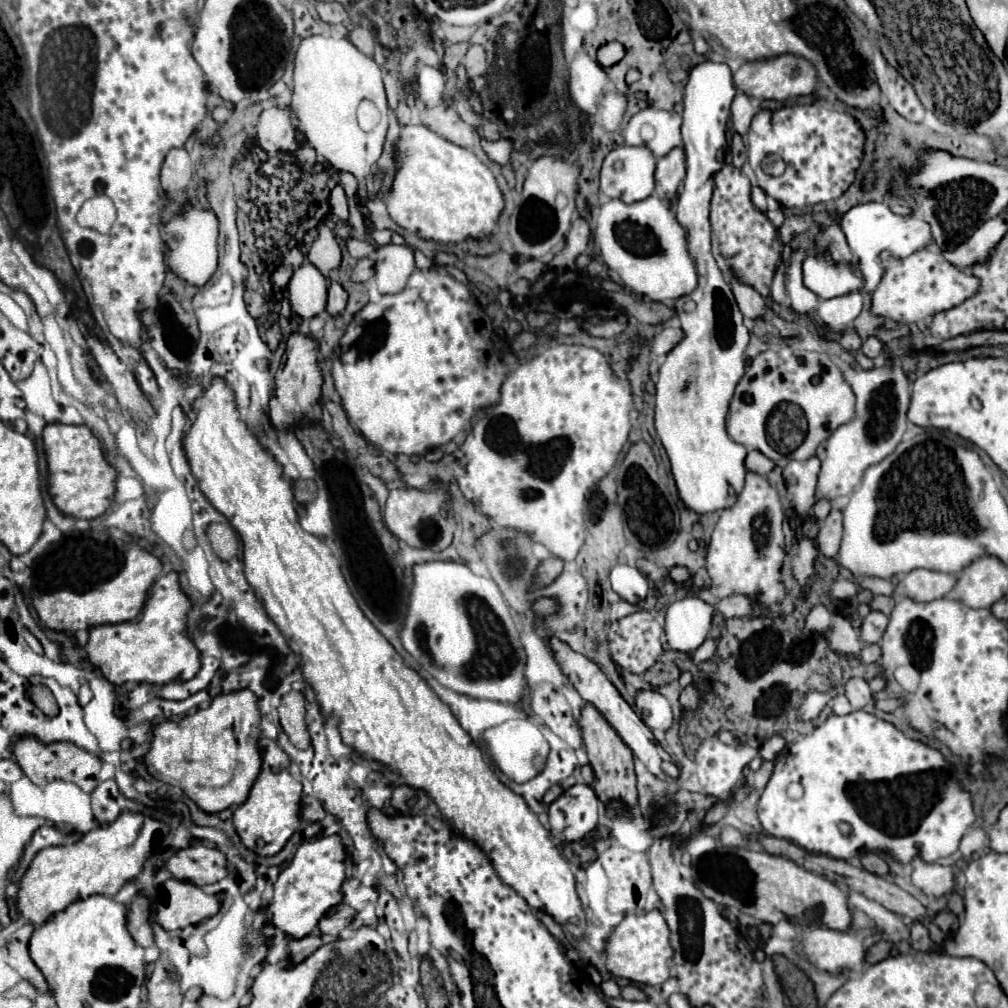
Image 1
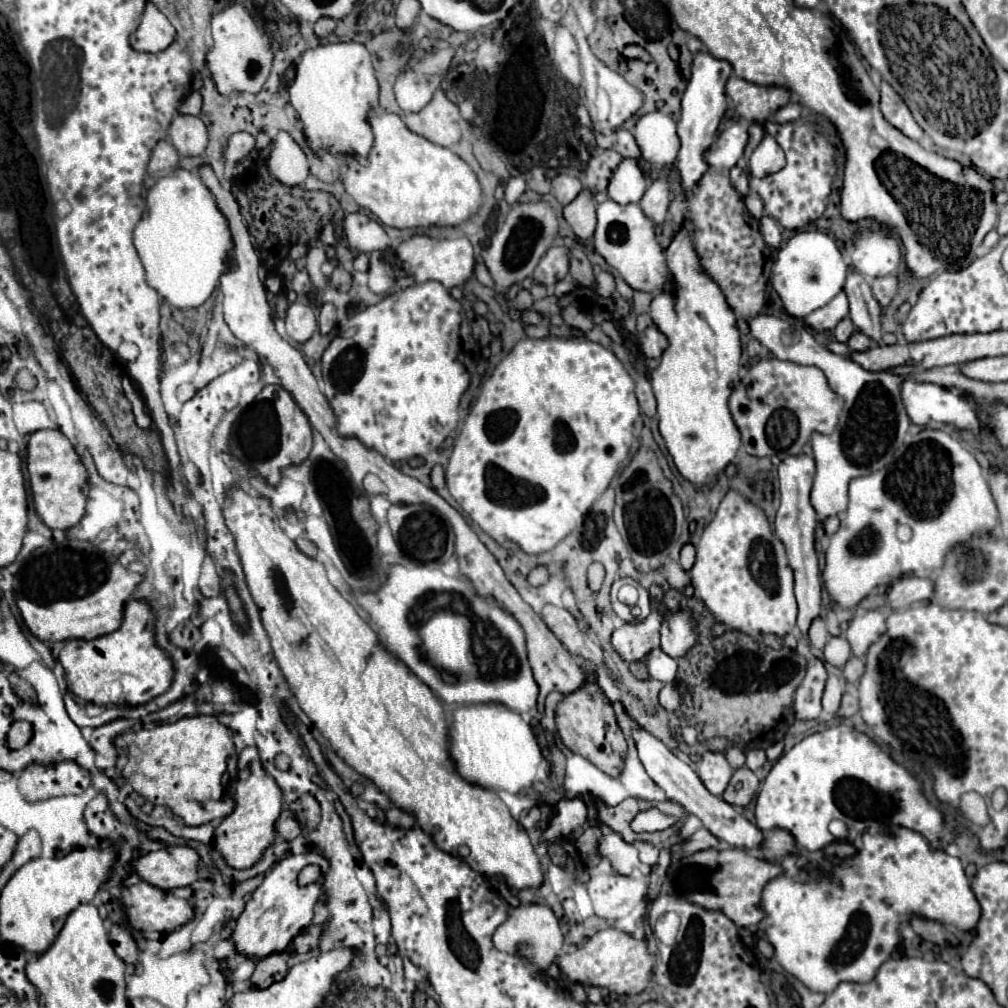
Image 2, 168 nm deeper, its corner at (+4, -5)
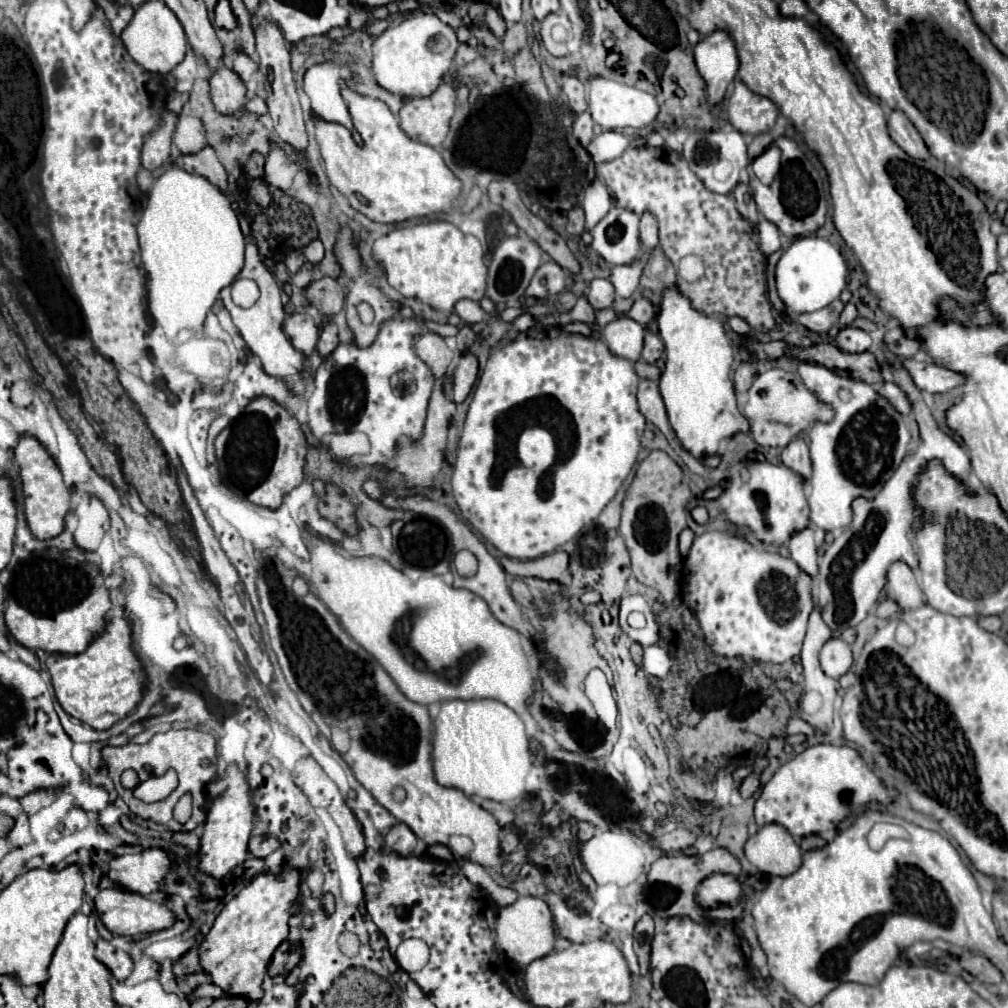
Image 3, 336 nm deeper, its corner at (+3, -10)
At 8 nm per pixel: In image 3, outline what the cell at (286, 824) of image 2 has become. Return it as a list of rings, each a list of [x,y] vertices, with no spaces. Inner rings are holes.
[[[252,836],[248,842],[248,852],[254,858],[266,858],[272,850],[280,848],[280,842],[276,838],[264,838],[264,836]]]

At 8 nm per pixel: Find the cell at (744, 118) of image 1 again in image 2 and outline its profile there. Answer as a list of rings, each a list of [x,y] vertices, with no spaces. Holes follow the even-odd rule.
[[[739,121],[733,123],[717,137],[713,145],[715,151],[705,153],[705,161],[711,165],[711,169],[719,169],[719,167],[731,169],[743,157],[747,137],[749,137],[747,129]]]

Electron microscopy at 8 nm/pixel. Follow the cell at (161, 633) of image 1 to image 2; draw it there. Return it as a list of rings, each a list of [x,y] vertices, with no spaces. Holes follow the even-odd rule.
[[[131,599],[125,605],[123,623],[117,631],[91,641],[71,639],[59,655],[67,673],[69,691],[87,703],[97,705],[143,705],[171,687],[173,659],[157,645],[155,611],[145,599]]]

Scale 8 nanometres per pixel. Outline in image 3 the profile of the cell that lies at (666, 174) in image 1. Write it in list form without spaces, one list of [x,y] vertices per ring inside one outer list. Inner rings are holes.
[[[644,212],[640,220],[640,244],[648,250],[654,250],[658,246],[658,224],[650,212]]]

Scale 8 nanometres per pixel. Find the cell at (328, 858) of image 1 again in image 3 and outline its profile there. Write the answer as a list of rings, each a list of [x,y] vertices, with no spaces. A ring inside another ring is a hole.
[[[286,870],[280,876],[260,874],[254,876],[216,916],[210,932],[198,946],[202,972],[212,978],[212,984],[220,986],[226,996],[242,996],[250,1002],[262,998],[262,980],[274,950],[288,936],[290,908],[298,898],[300,872]]]

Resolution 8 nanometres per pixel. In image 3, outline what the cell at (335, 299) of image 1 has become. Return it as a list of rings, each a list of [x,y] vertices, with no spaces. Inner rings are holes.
[[[328,322],[324,328],[322,328],[322,334],[320,334],[320,340],[318,340],[318,354],[322,358],[328,358],[328,354],[332,354],[332,350],[338,346],[338,328],[334,322]]]

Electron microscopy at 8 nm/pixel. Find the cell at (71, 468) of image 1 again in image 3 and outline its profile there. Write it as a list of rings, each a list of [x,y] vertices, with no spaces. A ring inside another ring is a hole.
[[[20,436],[14,448],[14,462],[20,468],[22,492],[24,492],[24,514],[30,532],[38,540],[50,540],[64,530],[64,518],[70,510],[70,494],[62,480],[62,472],[44,446],[34,436]]]

